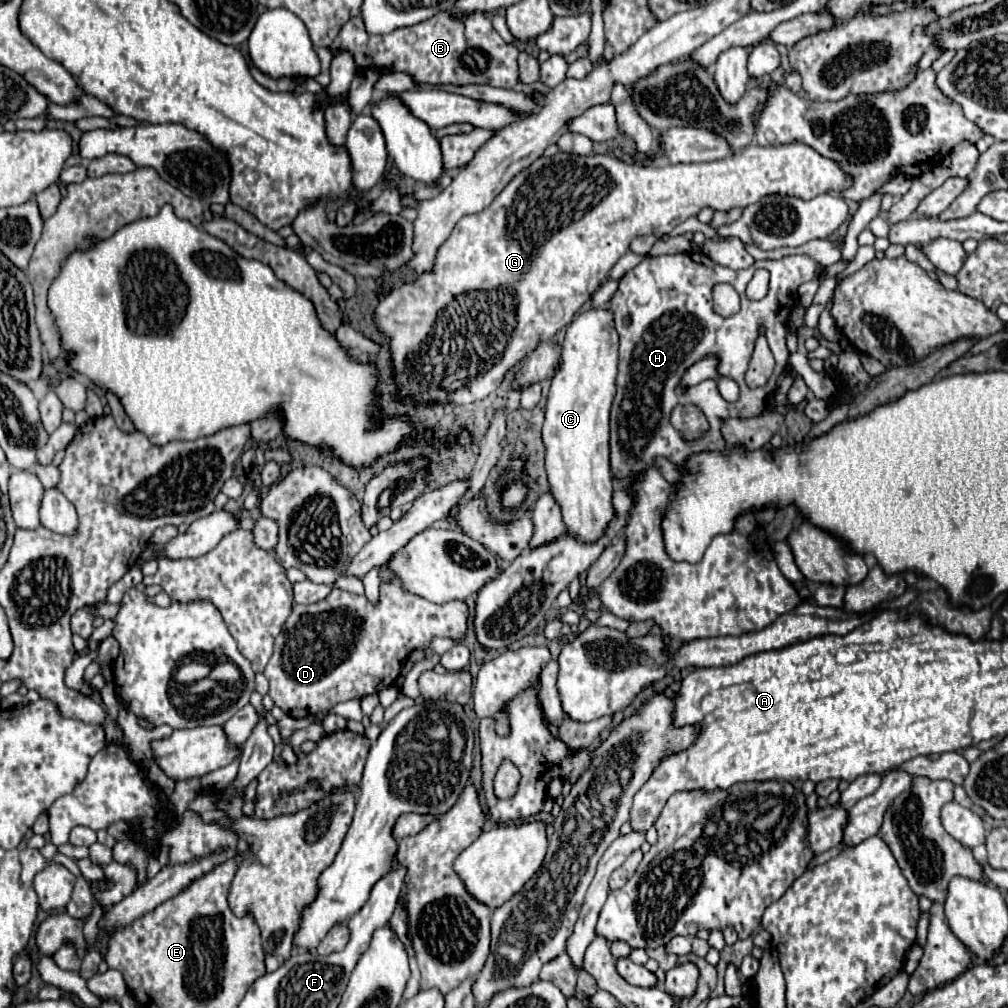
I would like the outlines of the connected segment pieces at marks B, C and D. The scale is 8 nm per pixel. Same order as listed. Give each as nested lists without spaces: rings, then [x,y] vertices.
[[[440,11],[432,19],[412,27],[396,29],[388,35],[370,35],[360,17],[352,17],[338,33],[330,47],[334,53],[348,49],[354,55],[358,71],[378,67],[386,71],[408,71],[422,85],[468,85],[486,83],[492,87],[514,89],[518,83],[518,47],[506,43],[490,25],[490,19],[480,13],[452,17],[450,11]]]
[[[590,307],[576,315],[566,329],[560,357],[560,367],[556,367],[548,391],[546,421],[542,427],[546,471],[568,533],[592,543],[614,517],[608,417],[616,395],[618,333],[614,329],[612,311]]]
[[[386,581],[386,589],[380,591],[380,599],[372,605],[366,595],[352,595],[348,591],[332,589],[328,599],[314,605],[294,605],[292,615],[286,619],[280,635],[274,643],[274,655],[270,657],[264,675],[270,681],[270,697],[274,705],[284,709],[290,717],[304,719],[320,711],[328,711],[336,703],[350,699],[362,699],[364,695],[378,693],[392,685],[402,671],[408,655],[414,649],[428,649],[434,637],[448,637],[462,641],[468,631],[468,605],[464,601],[436,605],[422,597],[410,595],[398,583]]]

